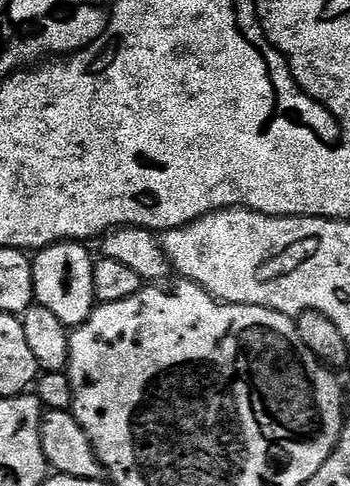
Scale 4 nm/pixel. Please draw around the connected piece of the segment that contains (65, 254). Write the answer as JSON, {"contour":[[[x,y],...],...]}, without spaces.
{"contour":[[[59,242],[41,249],[32,260],[34,265],[35,301],[43,304],[48,310],[52,310],[52,314],[56,314],[56,318],[60,318],[60,322],[64,322],[64,326],[68,330],[80,327],[94,313],[96,307],[94,299],[94,265],[96,260],[95,257],[90,257],[90,252],[86,248],[89,247],[82,242]]]}

